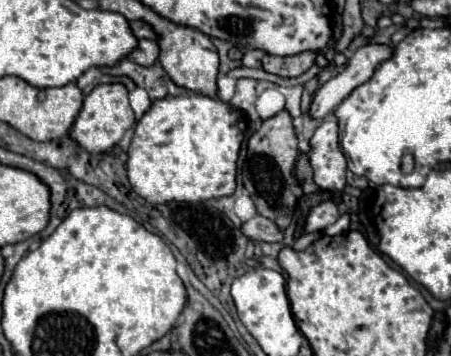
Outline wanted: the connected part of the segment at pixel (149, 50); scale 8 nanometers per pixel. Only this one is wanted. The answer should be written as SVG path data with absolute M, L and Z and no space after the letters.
M141 39L137 49L131 53L131 59L143 67L151 67L151 63L155 63L157 57L159 57L159 43L149 39Z

